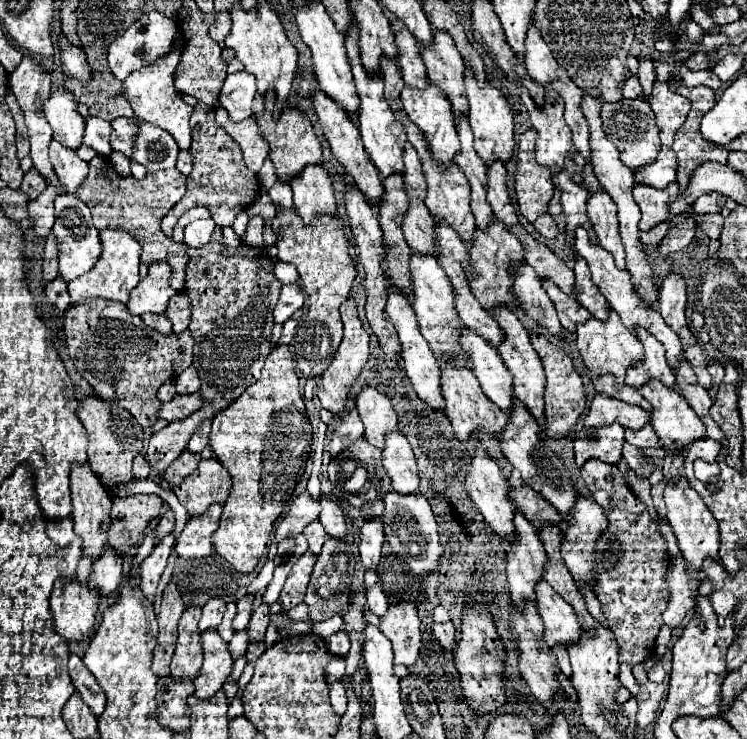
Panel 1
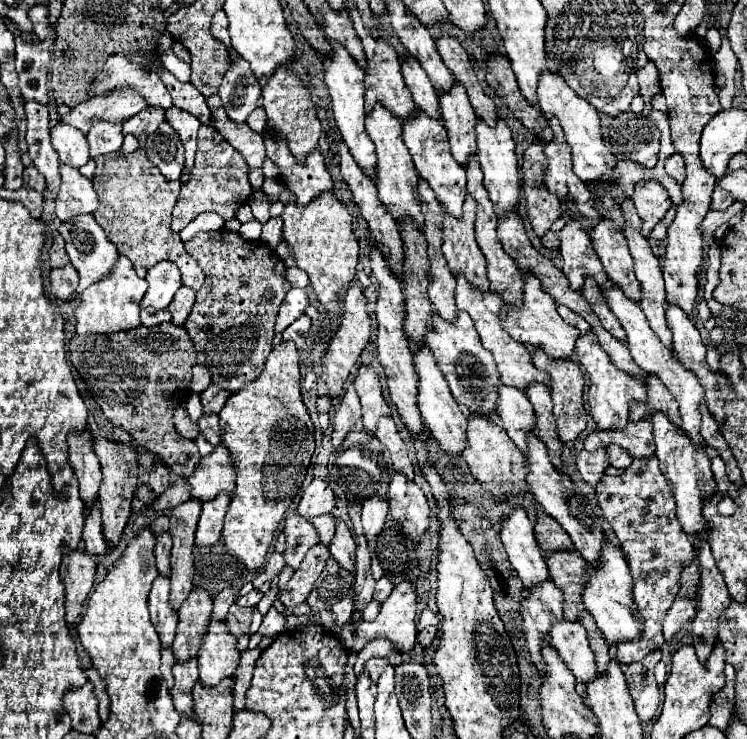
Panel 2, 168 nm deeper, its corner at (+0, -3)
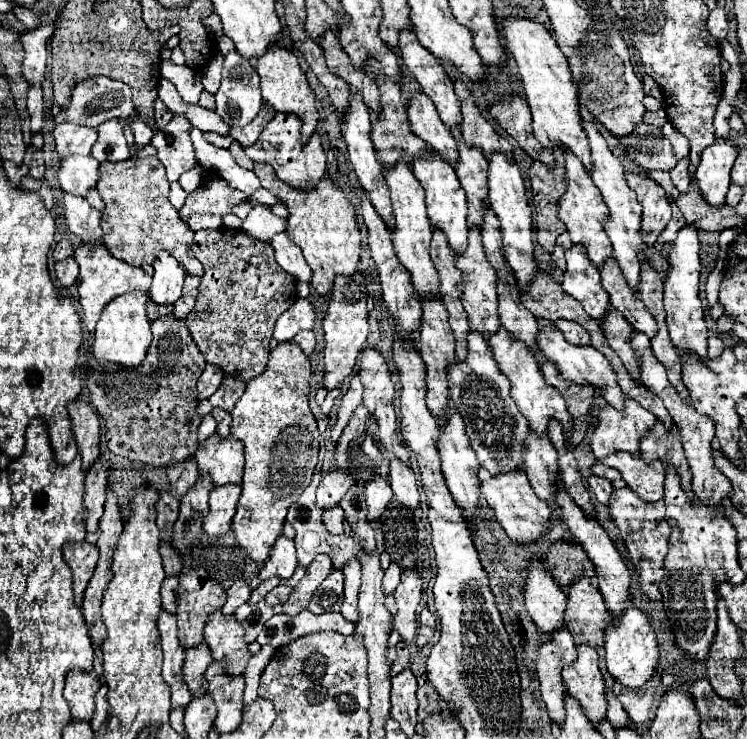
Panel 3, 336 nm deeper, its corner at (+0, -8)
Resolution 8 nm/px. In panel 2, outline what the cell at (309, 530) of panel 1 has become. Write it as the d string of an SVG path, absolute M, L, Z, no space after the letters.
M326 513L326 515L320 515L318 519L314 519L312 523L318 531L318 539L322 539L322 545L328 545L334 535L334 517L330 513Z

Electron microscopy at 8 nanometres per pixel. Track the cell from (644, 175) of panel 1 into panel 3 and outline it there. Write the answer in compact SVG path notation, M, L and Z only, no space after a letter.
M684 158L684 160L680 160L678 164L676 164L676 168L672 168L670 170L670 176L672 176L672 182L674 182L674 186L682 192L682 194L686 194L688 190L690 190L690 174L688 174L688 158Z

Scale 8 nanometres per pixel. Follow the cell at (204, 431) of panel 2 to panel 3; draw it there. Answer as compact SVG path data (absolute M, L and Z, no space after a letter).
M214 408L214 410L212 410L212 416L214 416L216 422L218 422L218 434L220 434L222 438L230 436L230 424L232 424L230 412L228 412L228 410L222 410L222 408Z

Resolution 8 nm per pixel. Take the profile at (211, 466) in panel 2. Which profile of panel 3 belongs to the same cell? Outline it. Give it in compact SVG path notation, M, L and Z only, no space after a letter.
M214 434L200 442L194 456L200 466L200 474L210 474L214 486L240 484L244 474L242 440L234 440L234 436L222 440L218 434Z

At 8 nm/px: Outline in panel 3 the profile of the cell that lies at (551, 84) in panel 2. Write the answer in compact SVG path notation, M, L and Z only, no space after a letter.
M584 122L584 130L588 134L590 140L590 148L592 148L592 162L594 168L590 170L590 178L594 180L594 184L598 186L608 210L610 210L610 220L606 222L606 234L614 246L614 256L622 268L622 274L630 286L632 292L638 292L638 284L640 284L640 260L648 256L648 246L642 242L640 238L640 222L642 222L642 206L636 200L636 194L628 188L626 180L624 180L624 166L620 164L620 160L608 150L606 140L602 138L602 134L596 128L596 122Z

